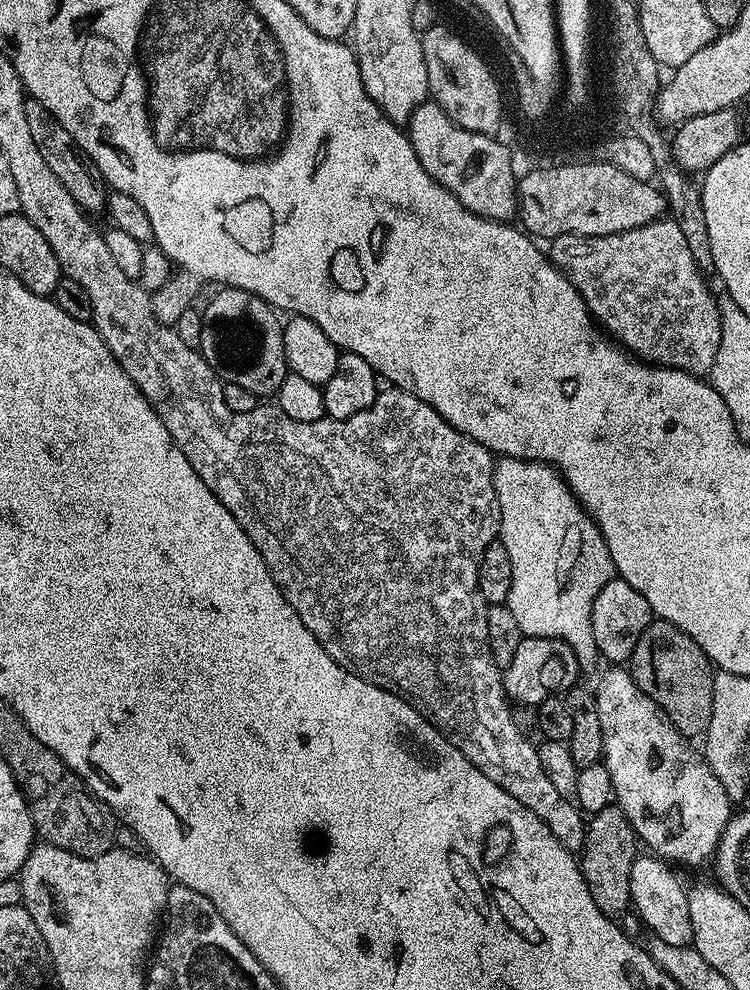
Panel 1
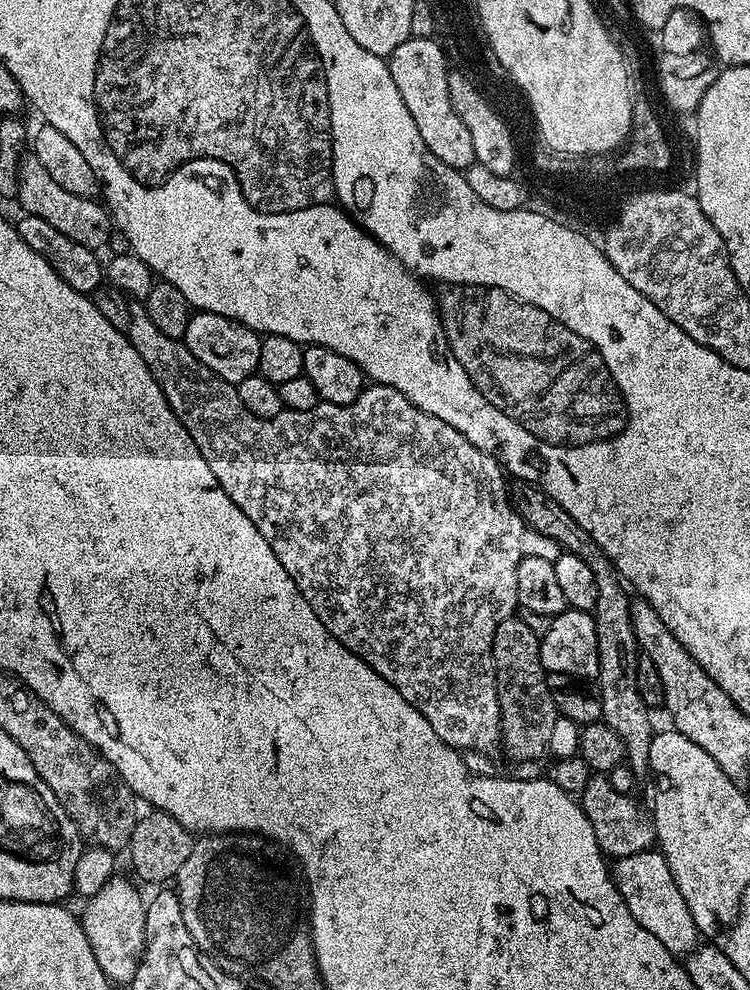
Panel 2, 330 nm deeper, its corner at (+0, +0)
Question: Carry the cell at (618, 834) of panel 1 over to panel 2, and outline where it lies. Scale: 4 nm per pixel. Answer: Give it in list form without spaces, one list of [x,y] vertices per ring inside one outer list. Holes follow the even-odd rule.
[[[516,482],[511,485],[510,499],[513,508],[531,531],[554,538],[563,551],[582,558],[582,562],[594,570],[594,582],[598,582],[598,602],[591,613],[594,630],[598,634],[598,695],[602,702],[603,723],[608,724],[610,730],[618,734],[618,738],[622,738],[626,763],[632,767],[636,777],[647,777],[650,772],[648,759],[654,727],[652,728],[652,716],[648,713],[651,712],[650,705],[642,698],[642,694],[638,694],[636,671],[642,653],[634,634],[629,589],[610,562],[606,550],[602,550],[602,546],[598,546],[598,542],[594,542],[594,538],[590,538],[590,534],[586,534],[586,530],[582,530],[582,526],[578,526],[578,522],[574,522],[574,518],[570,518],[570,514],[566,514],[558,502],[554,502],[554,498],[532,484]]]

